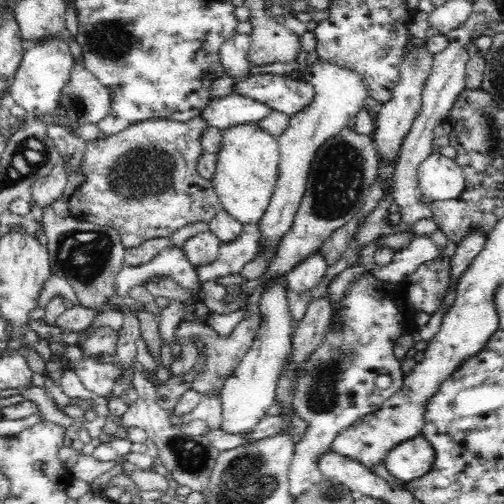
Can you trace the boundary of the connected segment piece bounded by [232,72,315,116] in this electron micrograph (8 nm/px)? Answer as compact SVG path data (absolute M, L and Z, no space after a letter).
M264 72L250 75L248 80L234 84L232 93L257 100L278 112L292 116L314 100L315 90L305 80L292 80Z

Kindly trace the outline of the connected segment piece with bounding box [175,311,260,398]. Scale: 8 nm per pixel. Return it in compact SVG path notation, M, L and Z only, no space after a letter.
M258 311L251 312L247 317L244 317L227 337L218 335L205 321L183 320L179 323L175 331L175 341L178 344L183 346L192 338L201 338L206 348L205 354L207 357L202 372L192 380L191 389L196 390L199 394L216 394L220 398L221 388L226 378L233 373L242 357L248 352L258 334L258 330L260 330L260 313Z

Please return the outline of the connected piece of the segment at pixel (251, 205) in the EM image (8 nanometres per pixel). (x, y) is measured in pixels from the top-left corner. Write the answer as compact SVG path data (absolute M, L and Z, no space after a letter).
M258 123L237 124L221 129L222 146L218 150L216 172L211 178L223 210L243 225L258 223L266 212L278 178L279 138L267 134Z

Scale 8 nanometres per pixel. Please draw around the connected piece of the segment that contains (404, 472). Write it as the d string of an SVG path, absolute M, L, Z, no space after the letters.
M420 434L410 440L394 445L382 464L386 470L403 483L412 483L424 476L433 467L435 452L433 446Z

